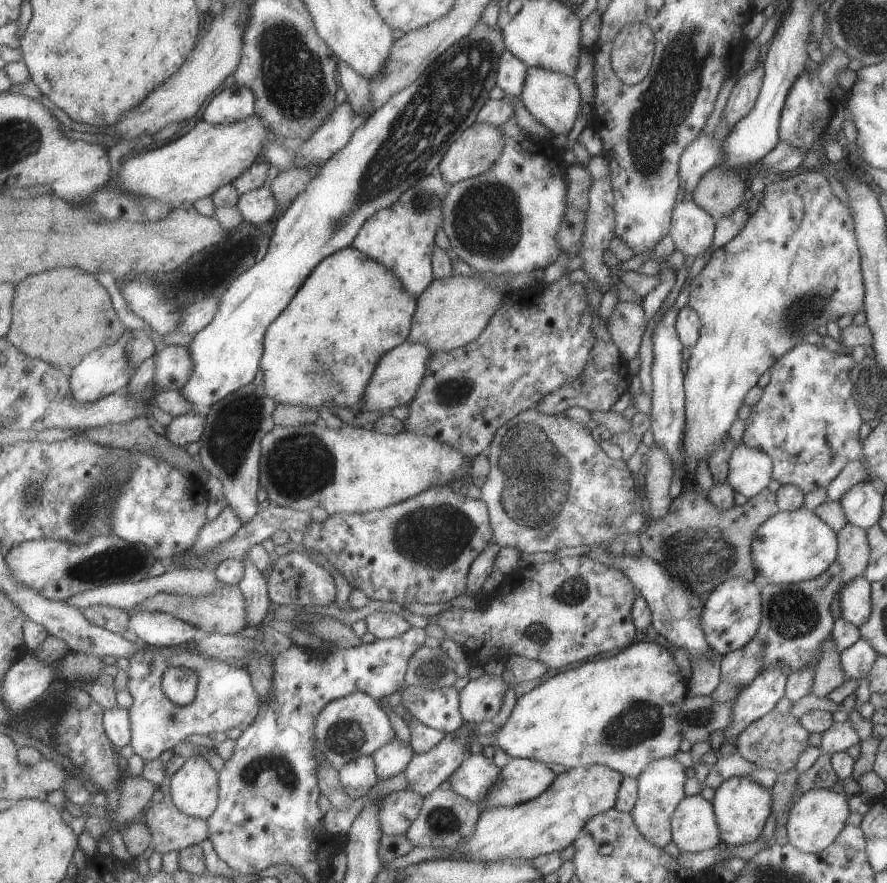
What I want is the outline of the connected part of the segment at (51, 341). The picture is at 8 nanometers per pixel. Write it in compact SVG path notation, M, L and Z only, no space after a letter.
M79 267L56 268L45 274L28 276L17 284L14 299L14 321L7 338L31 358L44 360L59 368L69 369L79 365L83 357L102 346L117 344L125 334L125 326L113 306L109 290L105 285L99 285L93 273Z

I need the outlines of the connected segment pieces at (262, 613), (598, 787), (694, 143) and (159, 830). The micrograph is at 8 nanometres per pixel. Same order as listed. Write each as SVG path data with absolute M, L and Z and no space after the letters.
M247 556L243 562L246 566L245 578L239 586L248 602L248 616L246 624L249 626L260 626L268 618L269 606L271 606L270 592L267 576L263 576L255 563Z
M603 765L575 767L556 776L555 782L541 796L512 807L482 811L476 831L451 850L468 854L471 861L493 862L503 859L534 859L563 852L574 844L589 819L612 809L620 790L622 774Z
M699 133L683 149L678 160L679 182L685 194L683 199L692 200L692 192L701 177L722 159L720 144L713 142L712 134L702 136Z
M173 800L151 803L145 812L146 823L153 833L154 851L163 854L182 851L210 840L208 819L189 816L181 812Z

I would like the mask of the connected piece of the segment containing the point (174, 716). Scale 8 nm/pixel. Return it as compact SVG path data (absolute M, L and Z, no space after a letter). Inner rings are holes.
M187 648L185 651L178 652L172 657L165 657L161 653L149 649L140 651L129 658L130 666L128 668L129 681L127 688L133 695L134 703L130 708L132 720L132 748L145 762L154 761L161 758L163 752L172 750L177 744L181 744L187 736L191 734L211 734L211 732L225 732L231 728L238 728L246 731L254 724L260 714L260 706L263 705L263 698L257 692L253 684L252 674L248 668L236 668L227 662L219 659L212 659L205 655L197 654L195 651ZM171 667L192 668L198 672L200 681L198 684L197 698L188 705L181 706L175 704L166 694L162 685L165 671Z

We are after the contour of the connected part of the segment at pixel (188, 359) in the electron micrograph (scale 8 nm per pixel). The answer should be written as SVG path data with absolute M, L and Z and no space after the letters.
M169 345L157 354L155 384L161 389L183 389L194 373L194 360L187 346Z

